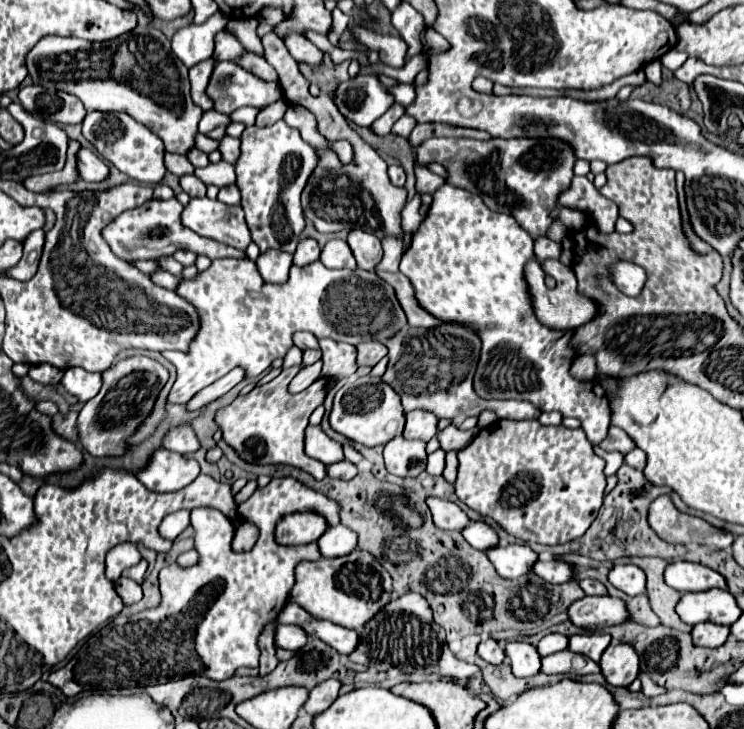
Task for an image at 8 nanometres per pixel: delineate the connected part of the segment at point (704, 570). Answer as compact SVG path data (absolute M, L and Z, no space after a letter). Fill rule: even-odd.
M670 563L666 567L664 579L670 587L678 589L680 593L686 591L708 591L708 589L726 589L726 581L720 573L710 571L708 567L700 565L700 563Z

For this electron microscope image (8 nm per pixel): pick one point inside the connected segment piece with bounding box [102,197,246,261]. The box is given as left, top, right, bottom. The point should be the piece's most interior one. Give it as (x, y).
(153, 229)

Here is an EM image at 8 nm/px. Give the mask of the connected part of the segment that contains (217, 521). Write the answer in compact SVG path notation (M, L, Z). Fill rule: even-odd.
M194 509L192 527L196 531L196 551L200 553L198 565L164 567L160 571L160 605L130 617L114 617L106 627L88 637L80 649L80 657L76 653L64 667L50 671L48 683L58 687L66 697L74 697L84 689L112 691L122 687L146 687L162 681L182 679L186 675L204 675L214 681L224 681L232 677L238 667L258 667L258 635L262 627L276 619L282 611L294 585L296 565L300 561L316 561L322 557L318 553L318 545L310 543L300 547L280 547L274 541L274 529L260 529L260 539L250 553L234 553L230 547L234 527L228 517L216 509Z

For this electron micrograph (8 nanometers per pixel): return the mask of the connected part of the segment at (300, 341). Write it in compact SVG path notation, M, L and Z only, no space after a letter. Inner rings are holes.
M296 333L294 335L294 345L298 349L320 349L318 347L318 339L312 335L312 333Z

